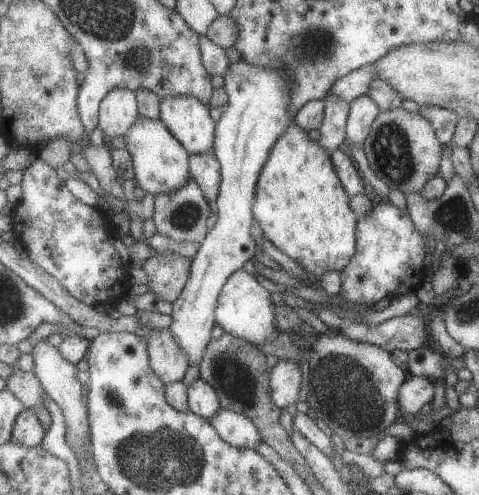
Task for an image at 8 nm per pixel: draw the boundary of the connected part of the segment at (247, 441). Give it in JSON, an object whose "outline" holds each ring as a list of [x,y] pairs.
{"outline":[[[221,408],[210,420],[225,442],[242,449],[256,449],[263,440],[260,430],[246,414]]]}

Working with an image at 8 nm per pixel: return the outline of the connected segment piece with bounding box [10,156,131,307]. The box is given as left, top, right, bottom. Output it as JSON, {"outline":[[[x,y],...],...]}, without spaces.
{"outline":[[[36,156],[35,161],[23,170],[21,181],[22,197],[12,205],[12,231],[16,240],[24,247],[30,259],[50,272],[69,292],[85,304],[105,306],[131,296],[130,278],[126,266],[121,266],[121,256],[111,244],[114,236],[107,228],[107,220],[99,213],[96,206],[88,206],[75,198],[67,184],[59,176],[57,169],[49,166],[45,160]]]}

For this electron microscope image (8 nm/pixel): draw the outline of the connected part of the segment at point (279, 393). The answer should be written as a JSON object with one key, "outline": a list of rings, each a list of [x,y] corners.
{"outline":[[[281,359],[272,369],[271,376],[272,399],[276,405],[285,409],[304,399],[301,396],[303,386],[303,372],[297,361]]]}

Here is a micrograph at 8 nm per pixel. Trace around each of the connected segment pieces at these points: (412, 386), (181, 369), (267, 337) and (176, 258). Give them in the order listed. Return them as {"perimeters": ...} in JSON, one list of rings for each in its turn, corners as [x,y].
{"perimeters":[[[[410,375],[400,388],[398,405],[400,410],[415,418],[419,414],[421,406],[433,402],[435,398],[435,382],[425,378],[423,375]]],[[[170,327],[153,329],[146,339],[151,366],[166,386],[183,380],[191,362]]],[[[242,269],[232,274],[224,286],[216,308],[216,321],[227,333],[256,345],[275,341],[283,334],[277,327],[276,306],[271,300],[271,292],[265,286],[261,286],[261,282],[255,278],[255,275]]],[[[172,250],[162,256],[151,256],[142,267],[148,277],[150,292],[155,293],[159,300],[173,304],[186,289],[192,262],[193,258],[183,258]]]]}

